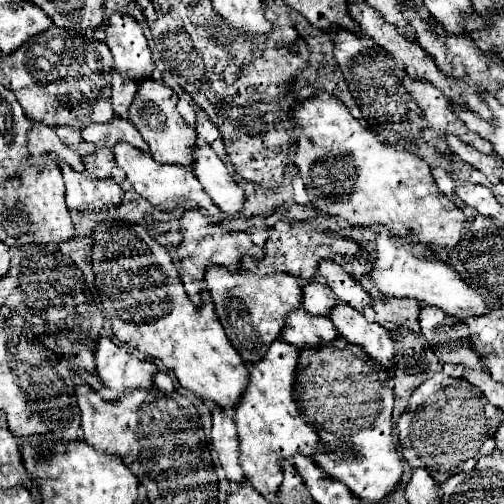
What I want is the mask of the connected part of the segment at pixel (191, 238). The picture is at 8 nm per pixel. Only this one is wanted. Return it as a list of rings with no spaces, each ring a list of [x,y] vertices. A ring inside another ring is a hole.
[[[187,211],[181,219],[181,235],[183,235],[183,243],[175,249],[175,253],[179,255],[179,273],[187,275],[189,281],[201,281],[205,277],[205,271],[211,265],[221,265],[233,273],[241,271],[241,259],[253,257],[253,259],[263,259],[263,249],[253,245],[251,237],[247,233],[227,233],[221,223],[209,223],[209,219],[201,213],[201,211]]]

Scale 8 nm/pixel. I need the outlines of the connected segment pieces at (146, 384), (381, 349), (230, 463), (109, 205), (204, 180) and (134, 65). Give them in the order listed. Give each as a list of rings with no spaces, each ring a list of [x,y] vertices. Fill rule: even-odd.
[[[99,339],[97,351],[95,351],[95,361],[97,361],[97,373],[95,375],[81,373],[79,377],[93,391],[101,393],[101,397],[105,401],[115,401],[115,399],[123,397],[125,393],[129,393],[133,389],[149,389],[149,387],[153,387],[153,377],[157,373],[157,365],[151,363],[151,361],[137,359],[133,353],[127,353],[125,347],[115,345],[111,339]]]
[[[345,303],[333,309],[331,321],[345,341],[359,345],[369,357],[373,357],[373,361],[381,365],[381,369],[387,371],[395,365],[393,341],[385,327],[379,323],[369,323],[361,313],[349,309]]]
[[[213,407],[213,431],[211,445],[219,453],[219,461],[225,469],[225,475],[233,483],[245,483],[245,473],[239,465],[239,439],[237,427],[233,423],[231,411]]]
[[[61,165],[61,173],[67,187],[67,207],[85,213],[85,211],[105,211],[117,209],[121,205],[123,191],[115,179],[97,181],[89,173],[73,173],[69,165]]]
[[[209,147],[195,149],[193,173],[201,181],[205,193],[215,201],[215,205],[225,213],[227,219],[239,217],[245,203],[245,191],[237,185],[235,177],[229,173],[225,163]]]
[[[113,13],[107,25],[107,47],[113,53],[115,69],[127,81],[143,81],[151,79],[155,71],[155,63],[151,57],[151,49],[143,35],[141,25],[123,13]]]

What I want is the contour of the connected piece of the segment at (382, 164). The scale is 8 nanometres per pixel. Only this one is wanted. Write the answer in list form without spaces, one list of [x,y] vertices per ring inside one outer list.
[[[323,91],[297,105],[293,125],[299,135],[293,161],[317,211],[341,217],[353,227],[383,225],[395,237],[411,235],[413,243],[421,243],[433,253],[451,253],[457,247],[467,217],[437,189],[431,167],[423,159],[395,145],[379,143],[375,133],[361,127],[339,99]]]

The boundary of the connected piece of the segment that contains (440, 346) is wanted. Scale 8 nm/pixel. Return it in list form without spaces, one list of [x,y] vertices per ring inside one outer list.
[[[423,307],[419,321],[421,333],[439,361],[461,363],[469,369],[485,369],[481,355],[469,347],[469,327],[461,319],[449,317],[441,309]]]

